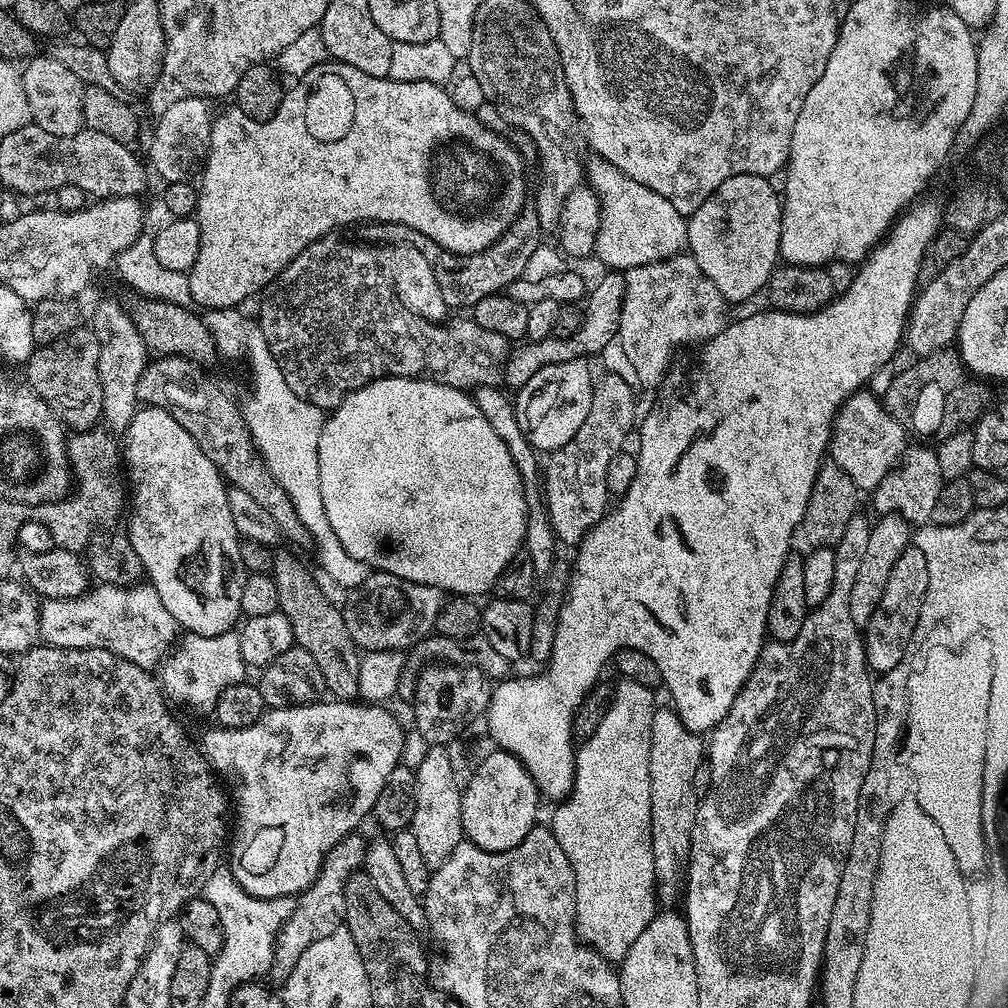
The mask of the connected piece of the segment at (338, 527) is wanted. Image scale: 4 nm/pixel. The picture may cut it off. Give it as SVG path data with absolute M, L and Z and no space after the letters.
M384 376L380 380L372 380L356 392L351 392L350 395L335 408L331 415L325 419L324 425L322 426L322 434L318 438L318 478L316 482L320 485L322 506L326 510L326 518L330 522L330 526L334 526L334 534L338 534L338 542L342 542L342 546L346 546L346 550L350 555L354 558L358 558L364 564L381 572L394 574L403 580L418 582L426 586L434 586L435 588L443 588L445 593L448 594L480 598L483 592L492 592L493 589L495 589L499 576L507 572L510 565L516 559L516 556L519 555L524 548L524 535L526 534L526 526L528 525L528 507L526 506L526 498L524 497L524 483L518 474L518 466L514 466L514 458L510 458L510 450L506 450L506 442L502 442L502 438L498 438L498 434L494 434L494 426L490 426L490 422L486 422L486 414L482 414L482 410L478 410L475 399L462 388L455 388L449 384L439 384L436 380L418 380L410 376Z

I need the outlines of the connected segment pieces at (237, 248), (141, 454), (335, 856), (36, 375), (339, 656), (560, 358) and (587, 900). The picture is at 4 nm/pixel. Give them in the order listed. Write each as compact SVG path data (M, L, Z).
M325 62L314 66L305 74L293 88L284 93L278 110L268 120L255 120L235 106L229 106L220 117L211 121L209 131L209 146L206 159L202 164L204 177L198 183L196 211L194 219L200 224L202 246L198 246L198 258L194 266L188 271L188 289L192 295L193 305L201 304L204 310L217 308L235 308L243 305L247 296L263 293L264 289L275 280L276 276L286 265L306 246L315 240L329 235L333 230L340 230L343 224L360 224L363 220L377 220L380 224L395 226L404 224L413 233L429 236L434 243L450 250L459 256L478 254L489 248L491 244L512 224L519 216L522 202L529 199L528 180L524 177L524 160L514 145L508 144L504 136L499 136L492 128L487 128L480 121L479 115L462 110L454 102L451 91L447 87L434 82L398 82L382 76L362 74L349 64L339 62Z
M163 406L137 407L130 426L122 433L122 460L130 485L130 512L132 508L132 521L126 535L134 546L134 554L138 554L142 562L147 583L158 590L158 598L162 598L166 610L174 614L181 629L188 628L184 630L192 634L233 631L242 616L240 603L246 571L240 560L240 540L234 518L230 518L224 477L214 462L202 454L198 442L190 438L187 430Z
M359 831L351 832L338 846L334 846L320 867L318 878L305 892L300 893L296 900L296 909L288 921L281 926L276 934L276 949L272 955L271 979L287 981L289 974L298 966L298 958L306 954L306 950L314 942L334 934L344 924L346 914L346 898L344 897L344 883L352 877L353 872L361 871L364 862L365 837L360 837Z
M91 327L75 328L54 342L33 348L31 358L26 361L27 368L26 383L69 429L90 428L101 419L104 395L98 378L98 338Z
M276 558L272 572L278 586L280 599L279 611L290 622L292 639L299 647L304 648L314 662L318 662L318 670L322 670L324 687L337 700L355 701L359 697L358 666L361 649L357 648L354 638L350 638L350 630L346 630L344 613L328 601L328 596L316 585L316 580L300 564L291 564L288 560Z
M608 270L603 273L597 284L591 285L586 299L582 304L584 317L582 326L569 336L551 335L544 340L533 340L531 343L524 342L519 345L520 348L511 353L508 361L504 363L503 383L509 389L519 390L538 370L542 370L551 364L558 362L570 362L571 360L584 360L588 356L599 357L603 353L604 347L611 341L617 339L620 334L620 319L622 318L622 298L626 294L626 282L624 281L624 272L620 270Z
M621 679L611 693L608 709L592 737L576 748L576 777L572 793L555 805L550 829L574 866L576 934L610 962L622 962L638 936L656 917L654 850L650 838L650 730L658 707L653 689Z

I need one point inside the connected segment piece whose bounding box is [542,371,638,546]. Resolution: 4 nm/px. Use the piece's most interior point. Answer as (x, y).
(574, 481)

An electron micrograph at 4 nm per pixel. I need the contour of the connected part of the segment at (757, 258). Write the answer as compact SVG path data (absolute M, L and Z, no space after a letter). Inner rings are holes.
M738 174L726 178L694 214L687 217L688 243L687 251L702 266L702 274L722 290L722 294L730 302L748 300L755 292L763 293L768 287L770 274L778 266L780 260L780 239L782 238L782 196L770 186L767 178Z

